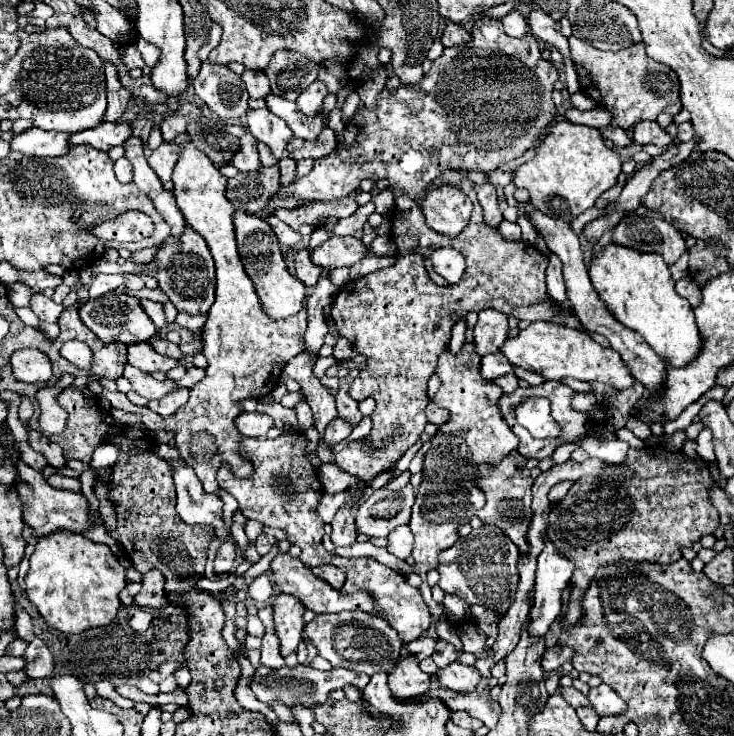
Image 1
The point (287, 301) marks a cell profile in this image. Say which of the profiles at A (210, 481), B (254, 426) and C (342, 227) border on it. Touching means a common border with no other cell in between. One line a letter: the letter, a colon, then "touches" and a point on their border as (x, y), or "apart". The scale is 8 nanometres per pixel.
A: touches (252, 280)
B: apart
C: apart

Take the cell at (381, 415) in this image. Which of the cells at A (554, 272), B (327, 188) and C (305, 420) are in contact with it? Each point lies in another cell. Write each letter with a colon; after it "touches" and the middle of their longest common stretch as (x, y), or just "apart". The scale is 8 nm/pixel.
A: touches (545, 279)
B: touches (424, 215)
C: apart

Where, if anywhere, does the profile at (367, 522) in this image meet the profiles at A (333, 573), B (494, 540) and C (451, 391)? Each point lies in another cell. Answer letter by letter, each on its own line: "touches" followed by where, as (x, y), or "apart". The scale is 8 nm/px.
A: apart
B: apart
C: touches (412, 506)

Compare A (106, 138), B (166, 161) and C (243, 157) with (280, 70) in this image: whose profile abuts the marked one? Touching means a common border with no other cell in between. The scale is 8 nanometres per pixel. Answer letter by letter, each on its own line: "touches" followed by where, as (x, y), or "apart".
A: apart
B: apart
C: apart

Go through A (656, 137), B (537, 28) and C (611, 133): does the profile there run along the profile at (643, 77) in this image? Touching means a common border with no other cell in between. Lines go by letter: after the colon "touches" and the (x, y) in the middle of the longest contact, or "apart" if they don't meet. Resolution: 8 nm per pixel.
A: touches (642, 120)
B: touches (569, 47)
C: touches (619, 127)

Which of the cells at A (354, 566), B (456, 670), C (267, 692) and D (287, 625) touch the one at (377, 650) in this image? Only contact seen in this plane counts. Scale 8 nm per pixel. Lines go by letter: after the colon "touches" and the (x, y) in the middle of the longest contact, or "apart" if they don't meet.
A: touches (394, 629)
B: apart
C: touches (351, 671)
D: touches (302, 631)

